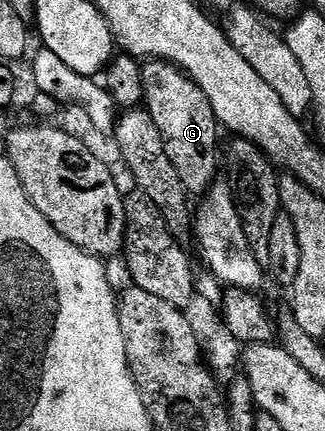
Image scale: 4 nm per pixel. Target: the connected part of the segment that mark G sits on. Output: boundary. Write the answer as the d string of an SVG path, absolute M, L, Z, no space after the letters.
M149 59L142 64L143 108L151 115L163 143L167 147L167 159L179 171L183 187L190 195L204 195L209 192L219 173L219 141L217 129L219 122L207 95L188 77L184 71L171 61Z

